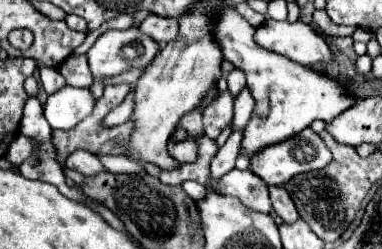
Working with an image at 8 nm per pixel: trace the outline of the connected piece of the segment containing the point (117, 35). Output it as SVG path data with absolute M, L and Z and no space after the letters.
M129 28L129 30L111 30L111 32L105 32L93 46L91 50L87 52L87 58L89 58L89 68L91 68L91 74L93 74L93 84L91 84L91 90L95 94L95 98L101 98L103 94L103 88L105 88L105 80L107 78L113 78L129 68L141 68L141 66L149 66L149 62L155 58L159 50L159 44L153 42L149 36L141 34L137 28Z

